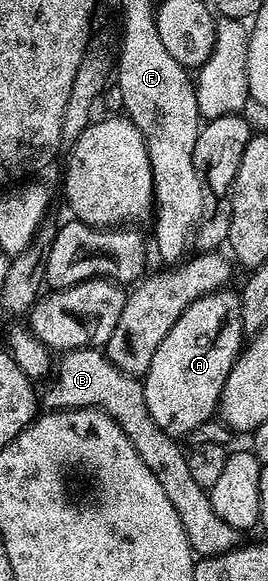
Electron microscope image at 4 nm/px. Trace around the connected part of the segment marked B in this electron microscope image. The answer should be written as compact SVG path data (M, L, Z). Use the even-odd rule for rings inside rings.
M99 347L69 349L60 357L47 385L51 386L45 391L42 390L42 408L47 411L88 407L103 409L125 431L129 443L133 443L149 471L157 475L157 483L161 483L165 495L169 495L169 503L173 503L173 511L177 511L177 519L181 519L181 527L185 527L185 535L192 550L200 558L205 558L216 557L236 548L240 544L240 530L225 523L225 519L221 519L221 515L213 511L210 492L202 489L193 480L187 453L179 446L182 444L161 427L157 427L157 423L153 423L153 415L149 415L149 406L145 404L142 380L136 374L118 369Z

